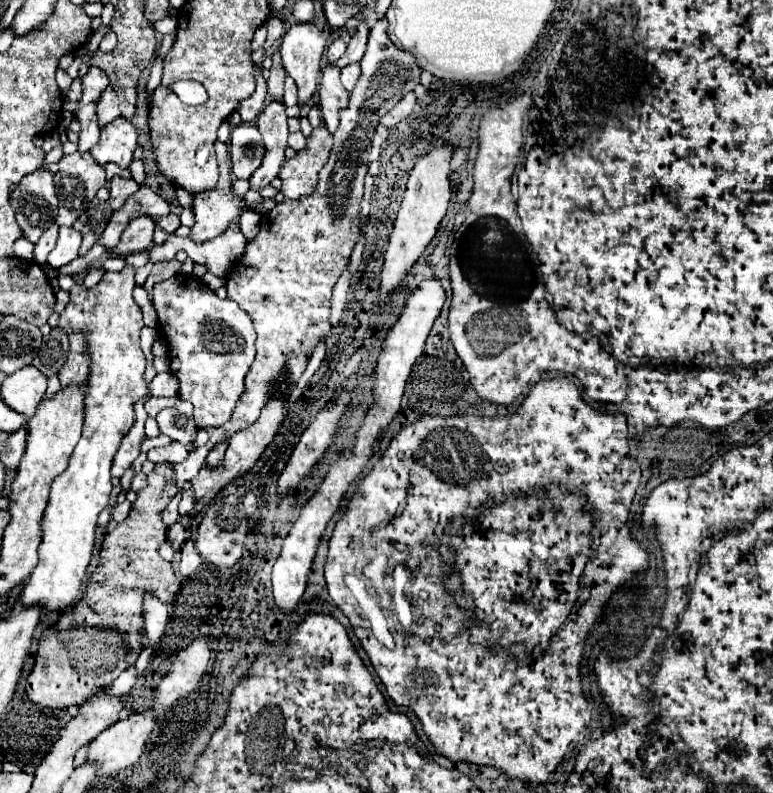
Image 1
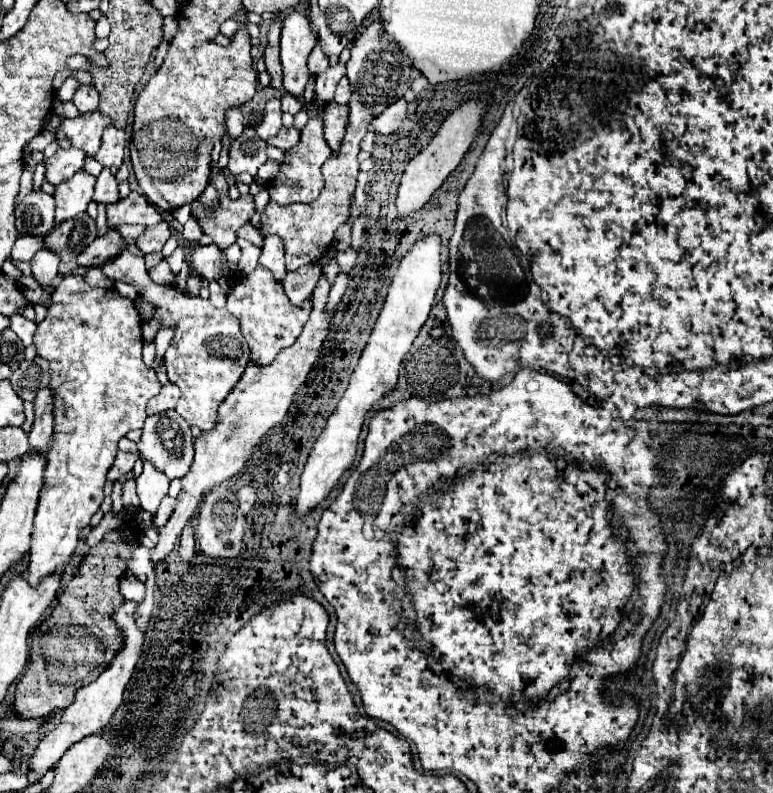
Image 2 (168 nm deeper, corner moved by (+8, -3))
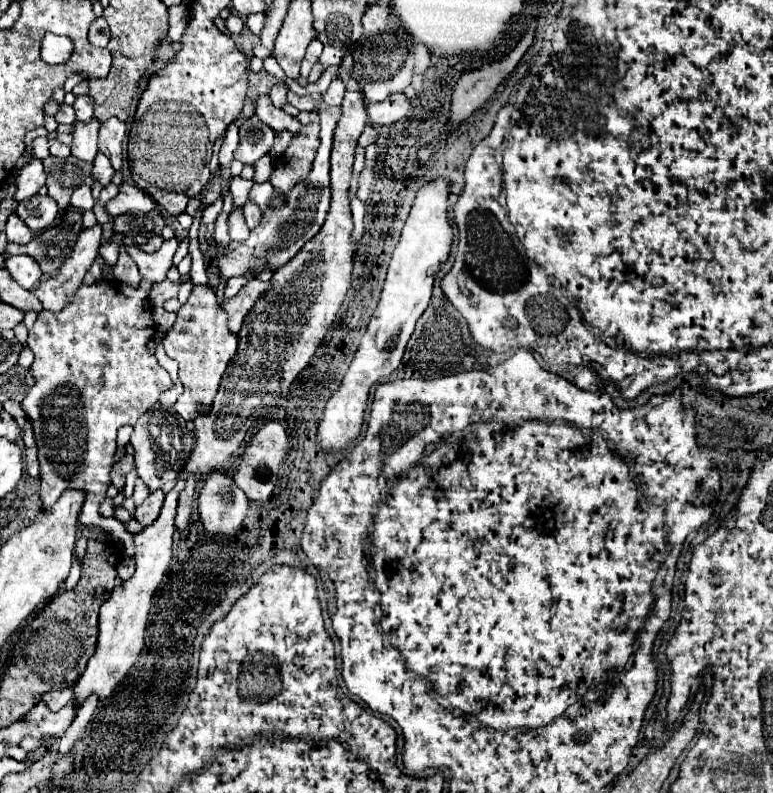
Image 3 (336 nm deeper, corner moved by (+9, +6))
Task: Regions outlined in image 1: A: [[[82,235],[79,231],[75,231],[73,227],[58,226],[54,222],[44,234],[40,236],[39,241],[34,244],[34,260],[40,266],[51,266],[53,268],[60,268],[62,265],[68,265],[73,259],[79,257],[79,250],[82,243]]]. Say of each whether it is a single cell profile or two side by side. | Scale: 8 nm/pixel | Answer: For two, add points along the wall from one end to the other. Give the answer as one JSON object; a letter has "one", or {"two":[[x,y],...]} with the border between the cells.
{"A":{"two":[[59,226],[56,242],[46,256],[47,265]]}}

